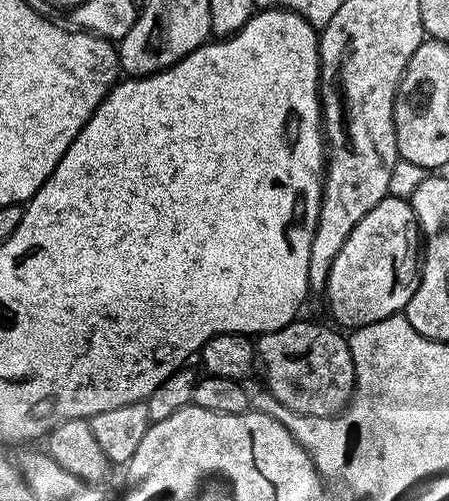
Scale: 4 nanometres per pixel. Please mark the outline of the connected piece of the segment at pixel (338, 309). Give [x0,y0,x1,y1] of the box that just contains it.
[323,195,418,330]

